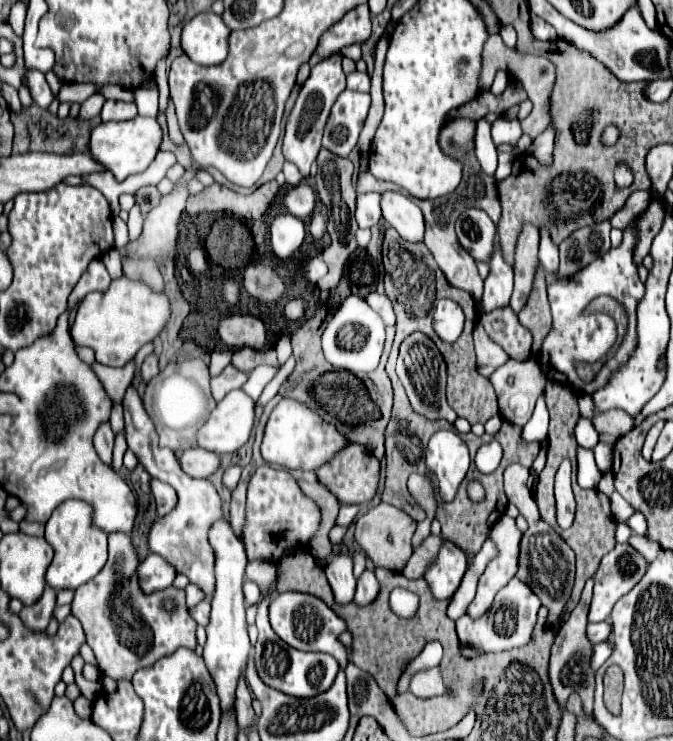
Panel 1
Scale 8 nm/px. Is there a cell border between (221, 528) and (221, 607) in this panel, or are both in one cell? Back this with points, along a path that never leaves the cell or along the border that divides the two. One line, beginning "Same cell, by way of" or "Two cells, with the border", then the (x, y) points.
Same cell, by way of (226, 568)

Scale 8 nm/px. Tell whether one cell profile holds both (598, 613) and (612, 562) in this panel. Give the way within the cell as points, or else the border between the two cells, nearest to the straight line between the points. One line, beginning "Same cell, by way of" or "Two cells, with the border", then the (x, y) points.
Same cell, by way of (604, 589)

